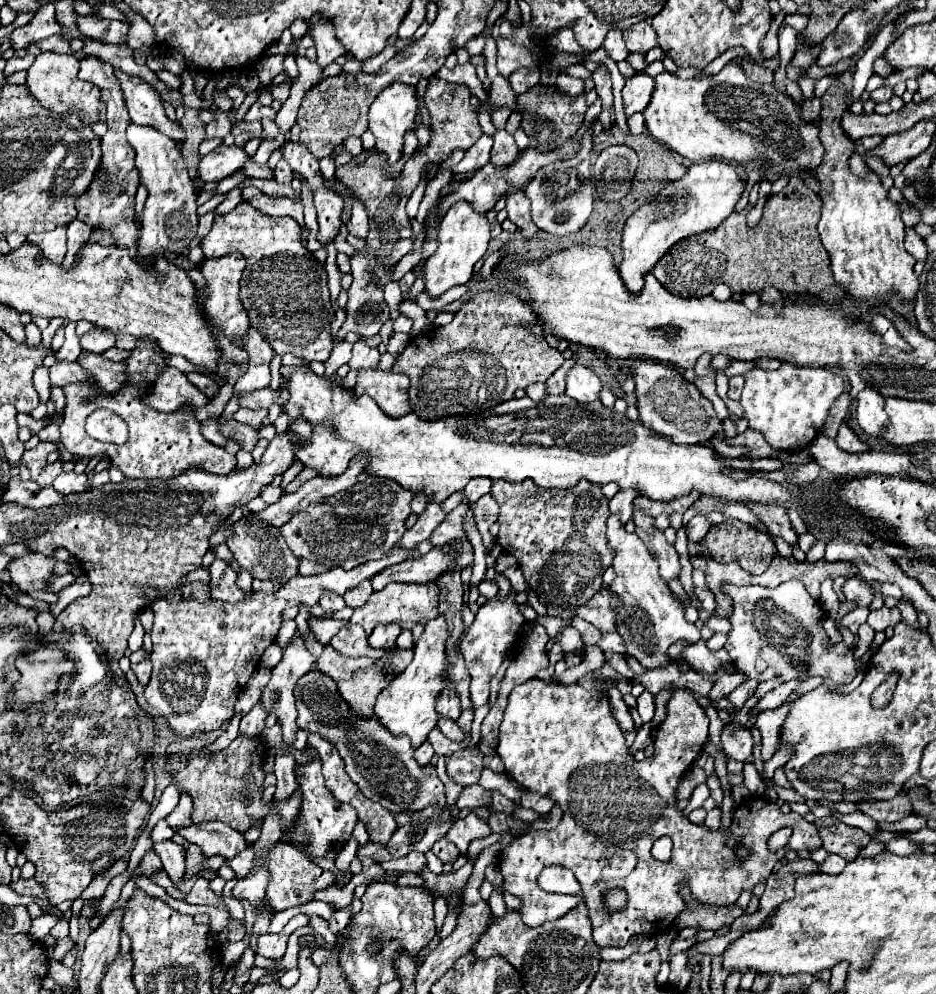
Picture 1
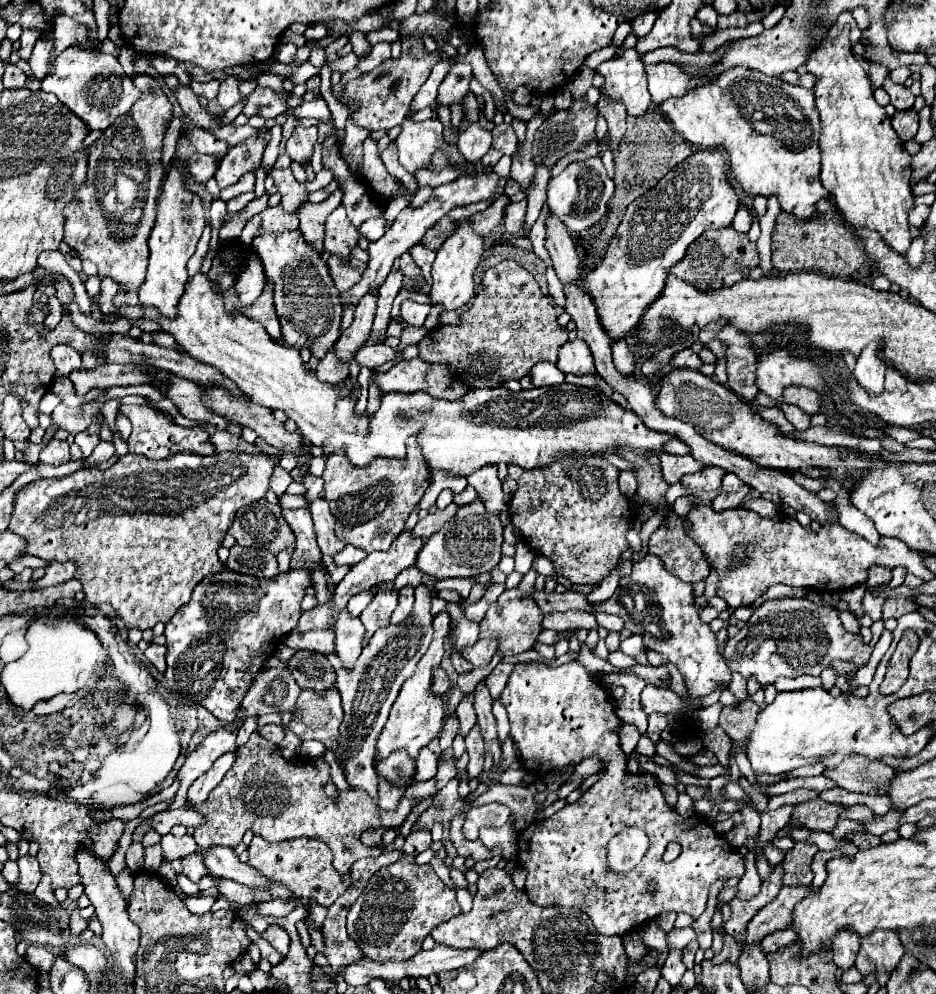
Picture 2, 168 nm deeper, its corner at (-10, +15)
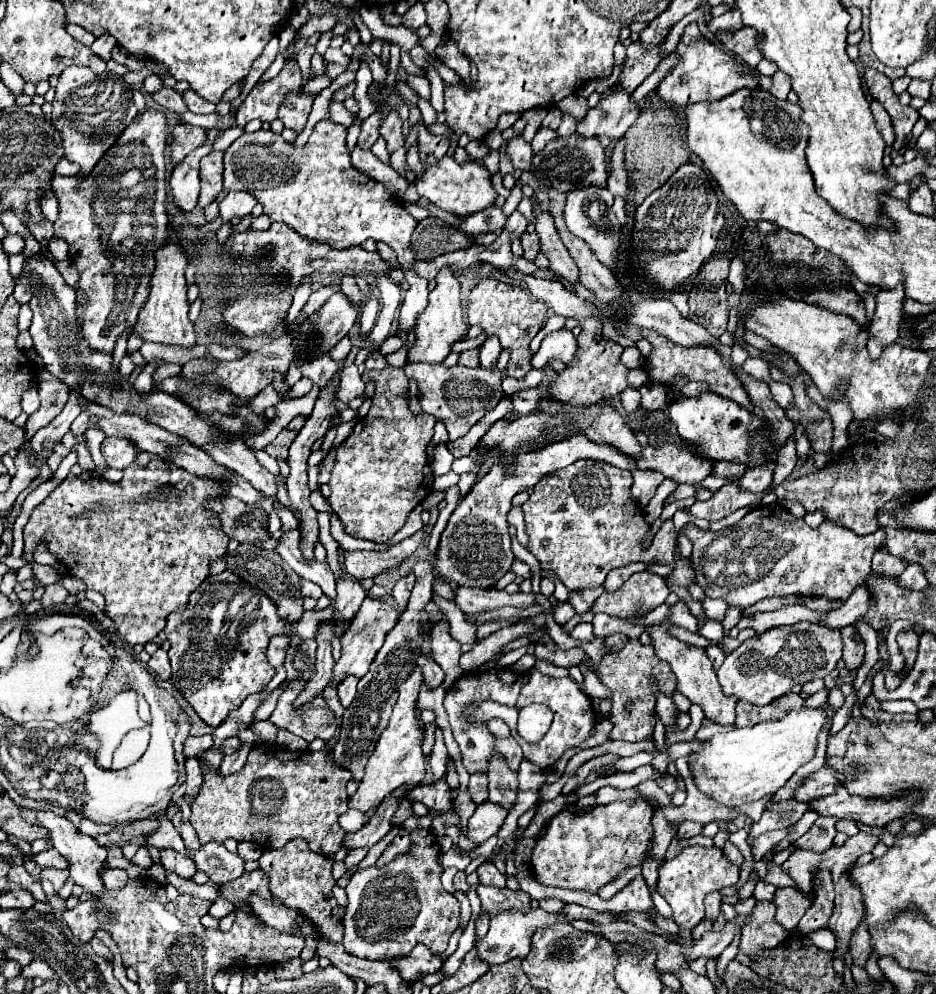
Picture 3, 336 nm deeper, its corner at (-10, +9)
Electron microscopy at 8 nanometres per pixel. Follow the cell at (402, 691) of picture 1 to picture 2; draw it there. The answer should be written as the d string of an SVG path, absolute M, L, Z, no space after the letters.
M440 612L434 616L434 638L432 644L428 648L428 652L420 658L416 672L402 684L398 700L394 702L394 708L390 710L388 722L382 730L382 734L378 736L378 744L376 744L376 758L386 758L390 752L398 750L398 748L406 748L408 754L412 758L418 758L420 748L428 746L428 742L432 738L438 736L438 732L442 730L442 724L446 720L446 702L440 694L432 692L432 680L434 680L434 670L440 666L442 656L444 656L444 638L448 636L450 630L450 616L446 612Z

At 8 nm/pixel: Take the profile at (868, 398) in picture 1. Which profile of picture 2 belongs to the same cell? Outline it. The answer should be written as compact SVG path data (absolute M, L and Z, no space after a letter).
M870 344L868 348L862 350L862 354L858 356L858 362L856 362L856 370L854 370L854 378L868 394L884 392L886 366L882 366L882 360L876 356L876 346L878 344Z

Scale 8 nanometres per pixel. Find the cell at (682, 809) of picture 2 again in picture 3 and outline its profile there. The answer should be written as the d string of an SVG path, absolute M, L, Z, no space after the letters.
M653 780L642 782L635 788L644 796L654 798L664 805L671 803L671 795L664 792Z

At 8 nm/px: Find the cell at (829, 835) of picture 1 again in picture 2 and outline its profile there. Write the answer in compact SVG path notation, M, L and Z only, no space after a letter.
M812 800L812 802L804 802L798 804L796 810L792 812L792 816L810 830L824 830L824 832L832 832L836 828L836 822L842 820L842 814L848 810L848 806L844 804L830 804L824 800Z

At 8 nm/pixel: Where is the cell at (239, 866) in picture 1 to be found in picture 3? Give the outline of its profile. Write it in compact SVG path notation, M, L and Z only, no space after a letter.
M302 838L290 840L280 850L266 850L260 856L260 870L264 870L270 878L270 890L274 896L278 896L288 908L298 910L304 918L308 918L312 924L318 924L318 936L322 940L328 940L332 944L340 944L344 930L342 924L334 918L336 898L332 894L332 888L336 886L336 880L332 878L332 860L312 852Z

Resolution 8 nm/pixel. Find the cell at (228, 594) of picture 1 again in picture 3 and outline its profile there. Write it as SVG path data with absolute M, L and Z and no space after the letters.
M148 452L138 454L124 470L120 482L108 482L98 472L84 472L82 476L70 474L30 514L24 528L24 558L32 562L34 546L44 540L48 550L72 576L80 578L88 590L96 590L106 598L106 614L116 622L120 636L132 646L146 644L164 630L170 612L186 608L188 596L208 576L208 562L226 554L230 538L222 532L218 518L202 508L206 498L224 496L224 490L222 484L192 476Z

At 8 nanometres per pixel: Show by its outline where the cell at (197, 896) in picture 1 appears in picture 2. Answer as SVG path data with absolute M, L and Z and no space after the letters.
M190 854L190 856L184 856L182 858L182 872L194 882L194 884L198 884L200 882L200 878L204 876L204 874L208 874L208 868L204 866L204 862L200 860L200 856L196 856L196 854Z

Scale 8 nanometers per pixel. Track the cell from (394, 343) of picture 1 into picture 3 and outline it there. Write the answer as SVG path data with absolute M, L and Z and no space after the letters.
M386 366L380 372L366 372L364 382L372 380L376 384L374 392L374 404L366 418L360 418L352 430L352 434L336 448L336 462L330 470L332 478L328 482L332 494L330 494L330 506L340 516L340 520L346 526L346 534L354 538L374 540L374 542L386 542L392 538L406 522L406 516L430 494L434 474L428 462L426 446L434 434L434 416L422 414L414 416L408 408L408 398L404 398L408 390L408 378L404 370Z

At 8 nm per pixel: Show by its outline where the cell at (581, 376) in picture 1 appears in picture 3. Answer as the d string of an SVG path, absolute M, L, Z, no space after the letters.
M562 328L556 332L550 332L544 340L536 356L532 356L532 368L542 368L548 358L558 358L564 364L568 364L574 358L576 352L576 338L572 336L570 330Z

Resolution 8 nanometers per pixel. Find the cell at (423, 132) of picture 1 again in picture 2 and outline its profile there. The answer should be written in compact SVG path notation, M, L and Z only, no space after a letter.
M421 243L414 245L409 252L414 258L416 265L422 270L422 274L424 278L426 278L427 283L431 285L431 267L435 260L436 253Z

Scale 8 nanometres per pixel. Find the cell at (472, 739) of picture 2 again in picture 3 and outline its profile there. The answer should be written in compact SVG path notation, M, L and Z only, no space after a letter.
M474 774L474 776L470 776L468 792L470 792L470 798L472 798L472 802L476 806L480 802L488 800L488 780L486 780L486 774Z

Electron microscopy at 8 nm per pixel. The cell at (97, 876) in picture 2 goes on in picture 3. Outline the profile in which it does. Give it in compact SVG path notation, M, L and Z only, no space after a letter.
M20 808L20 814L22 814L22 818L24 818L26 822L36 824L36 826L42 826L42 828L48 830L54 848L56 848L56 850L68 860L68 864L70 864L70 878L72 878L78 886L82 886L82 890L92 892L94 896L98 896L98 894L104 892L104 886L102 886L102 880L100 880L100 872L102 872L102 864L104 864L104 860L106 860L106 848L98 846L98 842L96 842L94 838L80 834L64 816L56 816L54 812Z

